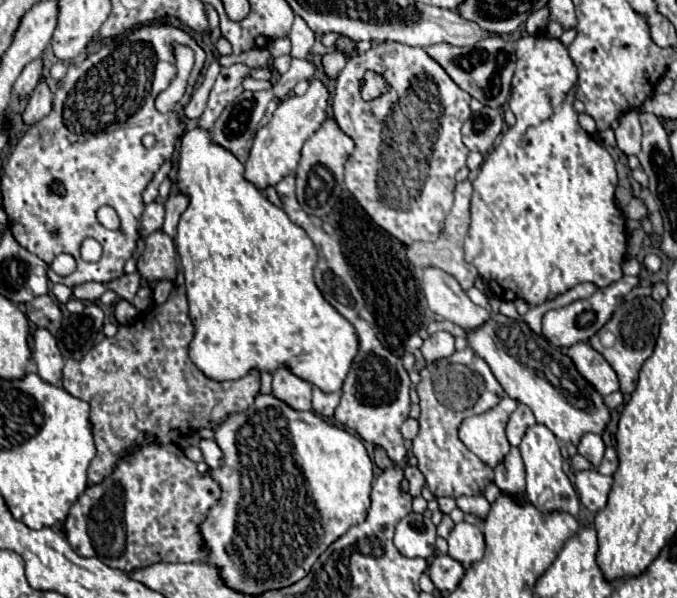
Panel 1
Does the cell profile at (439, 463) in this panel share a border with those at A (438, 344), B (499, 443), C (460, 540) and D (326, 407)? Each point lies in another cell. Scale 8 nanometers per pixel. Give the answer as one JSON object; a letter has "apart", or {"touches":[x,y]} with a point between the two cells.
{"A":{"touches":[442,357]},"B":{"touches":[465,444]},"C":"apart","D":"apart"}

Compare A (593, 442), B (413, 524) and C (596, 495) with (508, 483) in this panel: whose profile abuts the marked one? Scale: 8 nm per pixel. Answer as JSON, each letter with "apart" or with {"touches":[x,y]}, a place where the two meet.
{"A":"apart","B":"apart","C":"apart"}

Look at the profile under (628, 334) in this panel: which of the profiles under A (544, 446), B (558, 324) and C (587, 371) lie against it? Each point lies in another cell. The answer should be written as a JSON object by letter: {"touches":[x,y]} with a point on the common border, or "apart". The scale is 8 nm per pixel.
{"A":"apart","B":{"touches":[605,323]},"C":{"touches":[607,362]}}

